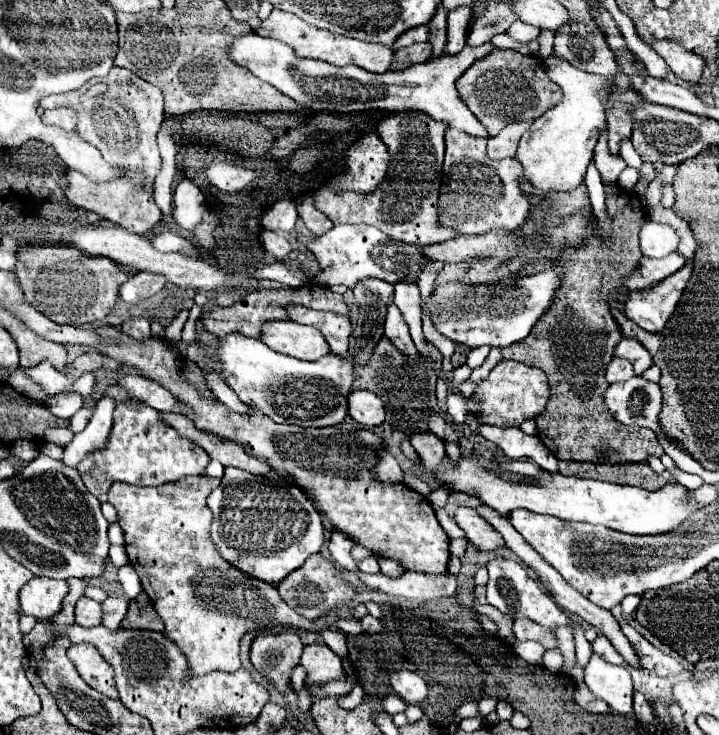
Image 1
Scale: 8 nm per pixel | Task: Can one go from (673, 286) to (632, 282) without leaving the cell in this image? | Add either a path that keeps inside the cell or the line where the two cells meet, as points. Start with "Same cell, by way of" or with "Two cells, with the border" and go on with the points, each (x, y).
Two cells, with the border (630, 292), (649, 288), (650, 285), (666, 280), (666, 277), (671, 277), (682, 269), (687, 260)

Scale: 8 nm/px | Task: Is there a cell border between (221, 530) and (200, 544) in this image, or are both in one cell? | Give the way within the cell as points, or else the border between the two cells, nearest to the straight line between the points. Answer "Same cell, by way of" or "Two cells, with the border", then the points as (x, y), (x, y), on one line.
Two cells, with the border (212, 492), (207, 498), (208, 507), (213, 515), (209, 534), (220, 557), (223, 557), (223, 560), (226, 560), (236, 568)

